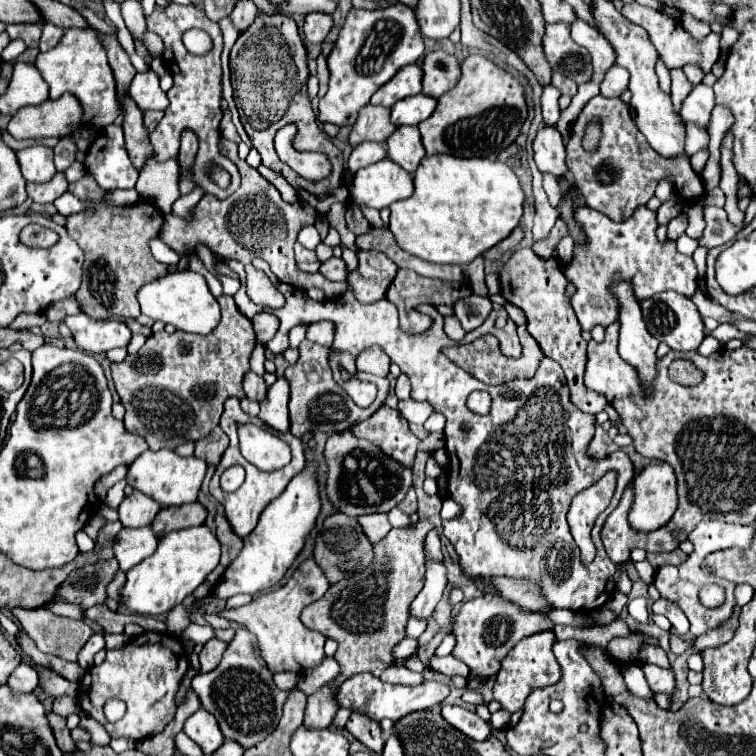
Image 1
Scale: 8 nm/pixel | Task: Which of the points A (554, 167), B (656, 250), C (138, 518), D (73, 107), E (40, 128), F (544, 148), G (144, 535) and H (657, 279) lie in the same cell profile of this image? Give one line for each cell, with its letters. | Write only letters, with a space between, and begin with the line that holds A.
A F
B H
C
D E
G

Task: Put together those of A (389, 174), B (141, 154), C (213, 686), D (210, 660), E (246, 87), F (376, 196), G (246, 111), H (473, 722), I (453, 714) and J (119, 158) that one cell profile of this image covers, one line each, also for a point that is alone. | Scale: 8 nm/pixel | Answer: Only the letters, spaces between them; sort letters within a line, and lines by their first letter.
A F
B
C
D
E G
H I
J

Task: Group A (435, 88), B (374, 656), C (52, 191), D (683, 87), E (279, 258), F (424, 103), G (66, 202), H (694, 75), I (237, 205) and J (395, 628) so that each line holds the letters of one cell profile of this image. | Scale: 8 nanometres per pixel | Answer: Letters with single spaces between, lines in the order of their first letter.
A
B J
C
D
E I
F
G
H

